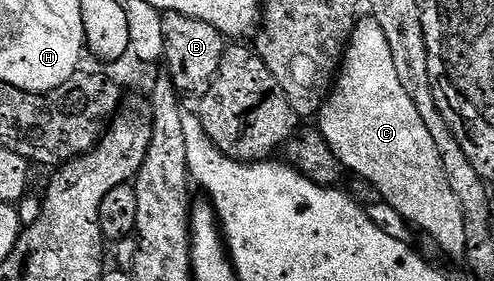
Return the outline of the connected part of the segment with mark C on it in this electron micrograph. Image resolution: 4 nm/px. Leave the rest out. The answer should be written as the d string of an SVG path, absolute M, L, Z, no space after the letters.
M364 17L356 22L331 94L323 102L317 122L318 131L323 134L343 168L364 179L379 194L378 198L392 206L412 228L420 227L425 234L431 235L432 241L445 254L459 260L466 256L463 210L457 197L453 197L453 189L449 189L449 181L445 181L445 169L441 169L441 157L437 153L437 145L433 145L433 137L429 137L429 129L425 129L425 121L421 121L413 101L409 101L409 93L405 93L401 81L397 81L389 41L385 41L385 33L381 33L381 25L377 25L375 19Z

